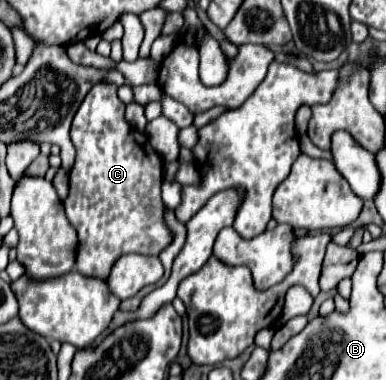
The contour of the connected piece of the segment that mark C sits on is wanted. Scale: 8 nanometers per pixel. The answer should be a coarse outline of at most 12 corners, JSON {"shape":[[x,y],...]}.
{"shape":[[114,85],[82,101],[64,211],[76,271],[158,257],[162,159]]}

